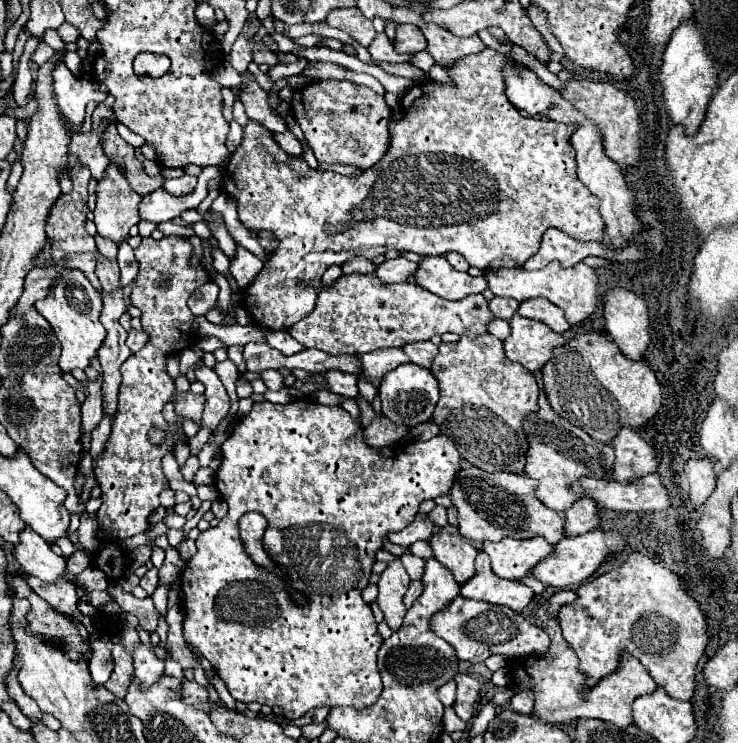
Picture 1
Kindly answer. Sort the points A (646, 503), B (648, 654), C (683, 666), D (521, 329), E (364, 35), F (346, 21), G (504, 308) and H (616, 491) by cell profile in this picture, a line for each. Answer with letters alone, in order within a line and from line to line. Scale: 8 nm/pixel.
A H
B C
D
E F
G

